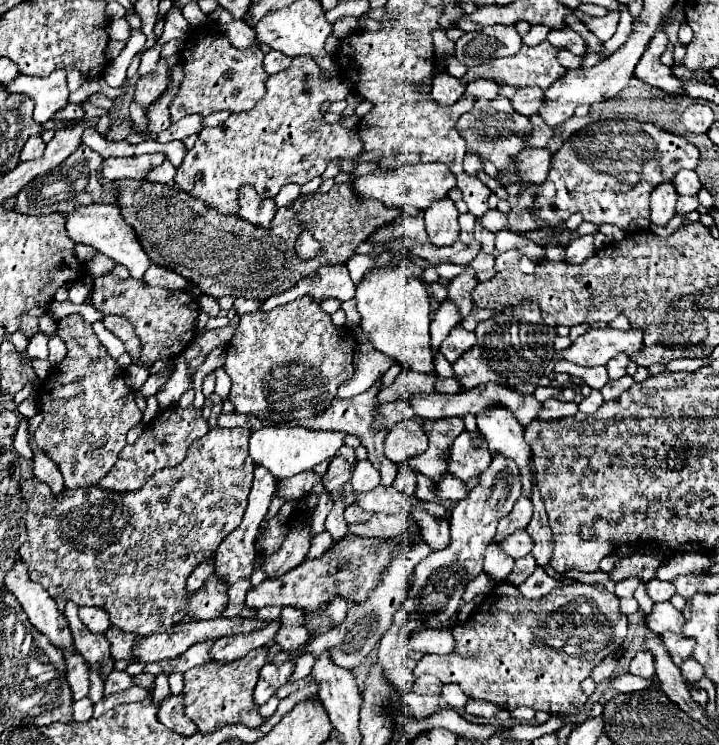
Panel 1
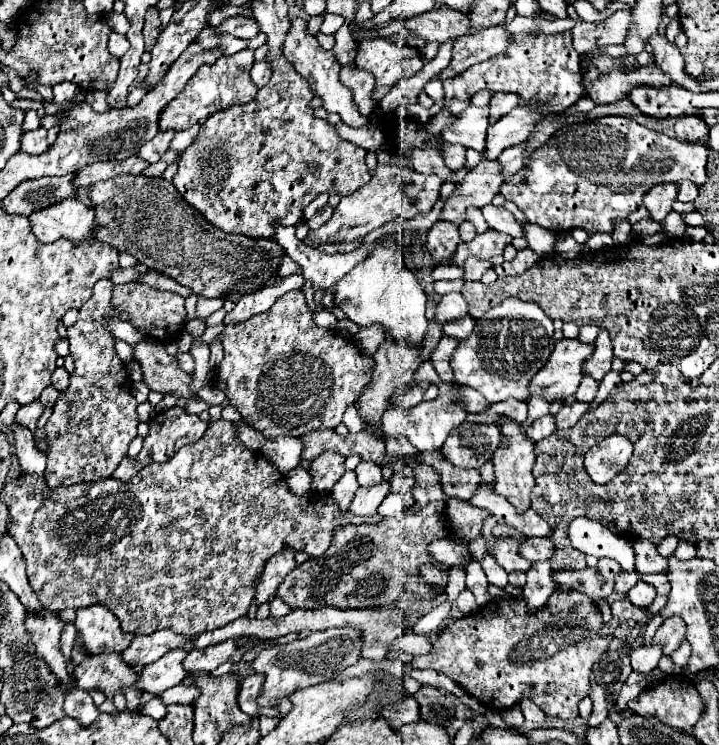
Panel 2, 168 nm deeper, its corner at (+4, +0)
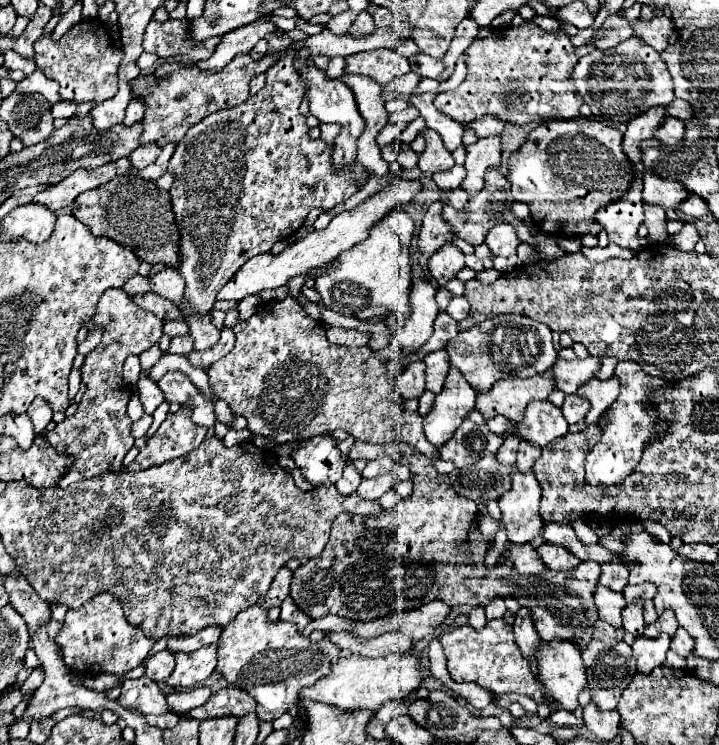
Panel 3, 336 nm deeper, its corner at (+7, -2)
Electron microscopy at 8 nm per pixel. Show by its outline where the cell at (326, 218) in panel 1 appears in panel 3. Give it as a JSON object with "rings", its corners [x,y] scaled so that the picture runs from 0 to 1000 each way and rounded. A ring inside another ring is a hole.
{"rings":[[[182,235],[160,238],[140,251],[113,259],[104,267],[102,289],[121,302],[132,318],[152,318],[163,323],[166,329],[188,337],[188,342],[207,356],[224,353],[246,361],[252,353],[252,313],[246,307],[238,267],[235,259],[221,254],[216,243]]]}

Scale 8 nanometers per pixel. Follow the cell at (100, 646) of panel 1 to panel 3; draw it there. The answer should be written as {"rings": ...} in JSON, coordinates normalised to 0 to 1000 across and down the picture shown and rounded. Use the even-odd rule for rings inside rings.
{"rings":[[[202,906],[196,911],[174,911],[163,941],[174,952],[193,954],[199,960],[207,960],[207,957],[224,960],[227,954],[235,954],[229,933],[221,925],[221,919]]]}

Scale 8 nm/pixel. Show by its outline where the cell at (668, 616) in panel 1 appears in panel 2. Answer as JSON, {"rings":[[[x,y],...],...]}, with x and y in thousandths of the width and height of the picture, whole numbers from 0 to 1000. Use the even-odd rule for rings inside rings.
{"rings":[[[873,801],[857,804],[857,807],[848,812],[848,817],[851,817],[851,826],[854,826],[862,836],[871,836],[871,834],[876,832],[887,836],[887,834],[893,834],[893,831],[898,828],[898,817],[890,817],[879,812]]]}

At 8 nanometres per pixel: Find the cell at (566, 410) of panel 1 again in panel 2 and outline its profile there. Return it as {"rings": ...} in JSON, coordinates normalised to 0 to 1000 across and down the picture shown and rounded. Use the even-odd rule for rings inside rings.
{"rings":[[[757,557],[745,565],[740,565],[732,576],[732,587],[737,592],[754,592],[759,587],[765,587],[768,581],[773,579],[773,568],[771,568],[771,560],[768,557]]]}

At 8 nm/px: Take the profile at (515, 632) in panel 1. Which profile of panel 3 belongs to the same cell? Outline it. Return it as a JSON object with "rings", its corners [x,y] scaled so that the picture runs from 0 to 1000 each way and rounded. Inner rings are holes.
{"rings":[[[683,831],[677,839],[663,847],[655,839],[627,842],[611,855],[619,882],[622,882],[622,901],[630,914],[644,917],[663,917],[672,925],[677,925],[686,933],[705,933],[705,930],[722,930],[739,936],[750,946],[761,949],[780,949],[786,954],[800,954],[805,949],[805,930],[816,922],[814,909],[814,893],[808,885],[808,871],[797,860],[786,858],[769,858],[769,860],[752,860],[744,882],[750,893],[750,903],[739,906],[739,887],[727,882],[725,871],[719,868],[713,858],[711,839],[697,831]]]}

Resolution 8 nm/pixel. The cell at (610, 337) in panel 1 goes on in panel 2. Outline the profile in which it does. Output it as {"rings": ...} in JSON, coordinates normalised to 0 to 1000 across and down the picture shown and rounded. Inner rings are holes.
{"rings":[[[782,455],[782,458],[776,458],[768,477],[765,477],[765,482],[762,482],[762,487],[737,509],[737,530],[729,538],[737,538],[743,530],[751,530],[762,541],[793,536],[801,528],[807,509],[812,506],[809,490],[823,477],[823,471],[826,471],[826,463],[812,463],[804,455]]]}

